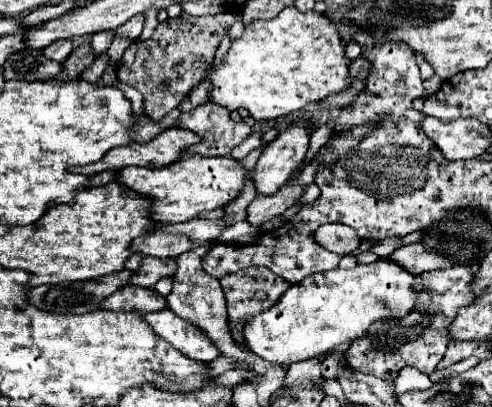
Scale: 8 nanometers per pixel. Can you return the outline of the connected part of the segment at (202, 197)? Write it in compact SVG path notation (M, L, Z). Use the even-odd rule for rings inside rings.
M183 157L163 169L121 169L115 173L115 181L151 201L151 219L155 223L183 223L203 211L213 211L233 201L243 189L243 175L241 161L231 157Z

